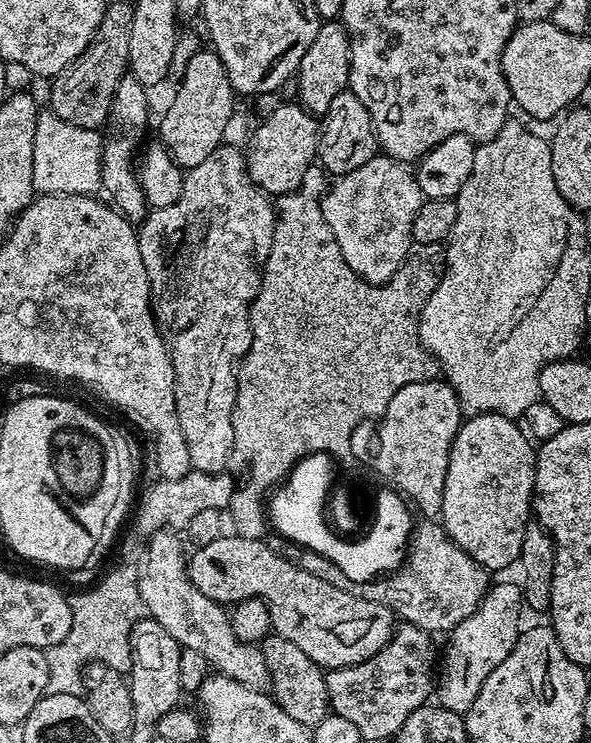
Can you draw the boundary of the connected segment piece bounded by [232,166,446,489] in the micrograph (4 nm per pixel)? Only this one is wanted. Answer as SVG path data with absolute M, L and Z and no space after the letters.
M310 167L306 170L304 182L297 191L279 197L272 249L260 277L260 289L256 297L252 299L252 308L248 312L252 323L250 350L240 361L236 373L236 401L232 411L232 425L238 433L238 444L243 455L256 452L256 476L260 476L260 480L268 480L272 489L275 489L285 479L304 456L313 455L315 452L325 452L333 458L341 458L340 456L346 455L348 447L350 447L349 452L353 447L352 431L363 420L373 419L372 421L375 421L383 416L386 406L390 406L390 398L394 398L394 394L398 394L398 390L402 390L402 386L410 386L414 382L423 380L435 380L441 375L439 364L429 357L420 344L420 315L422 306L426 306L426 298L430 298L430 294L434 294L440 281L440 275L444 273L445 249L439 244L413 243L412 251L404 259L404 264L386 283L382 285L366 283L361 276L354 274L354 270L350 270L350 266L346 266L335 240L332 239L332 233L324 225L317 197L308 196L311 192L320 194L325 191L326 180L324 184L323 179L325 180L325 177L319 167Z

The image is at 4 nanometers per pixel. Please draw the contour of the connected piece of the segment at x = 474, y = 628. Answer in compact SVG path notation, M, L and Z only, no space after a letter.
M496 584L489 587L484 601L466 618L466 622L458 622L452 631L447 633L448 645L442 648L442 659L438 664L438 683L434 688L434 696L440 707L466 714L470 706L474 706L474 698L478 698L478 690L482 690L482 682L494 674L497 666L502 666L506 654L514 650L516 639L522 631L520 624L520 608L524 604L524 593L521 585Z

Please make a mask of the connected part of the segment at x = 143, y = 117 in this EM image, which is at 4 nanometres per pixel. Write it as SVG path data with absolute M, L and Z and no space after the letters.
M130 74L121 76L112 99L112 111L110 113L112 133L106 136L100 150L100 182L103 191L108 191L109 197L107 196L107 199L114 205L116 211L121 216L125 216L133 226L139 225L150 211L148 199L144 197L144 191L140 188L138 175L138 149L141 147L140 139L144 136L144 127L148 124L148 96L150 96L149 89L145 88L142 82L138 82L138 78L134 78Z

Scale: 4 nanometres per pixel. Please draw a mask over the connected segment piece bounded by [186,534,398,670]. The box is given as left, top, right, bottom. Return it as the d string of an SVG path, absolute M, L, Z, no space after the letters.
M235 534L219 536L214 542L199 545L196 553L187 557L188 577L214 602L231 606L246 598L258 597L270 610L272 632L286 638L286 642L294 642L298 650L303 650L306 658L313 660L319 668L331 670L354 666L358 662L366 662L390 642L397 617L386 606L375 604L362 597L342 590L338 586L330 586L330 582L322 582L314 574L302 570L287 555L275 552L263 539L242 538Z

